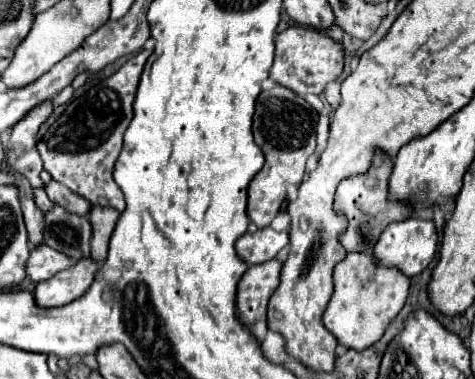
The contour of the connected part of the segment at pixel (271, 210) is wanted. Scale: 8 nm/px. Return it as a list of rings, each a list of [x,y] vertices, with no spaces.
[[[275,86],[259,94],[253,116],[253,136],[265,154],[265,166],[249,184],[247,204],[247,216],[257,224],[257,228],[269,226],[281,210],[289,186],[299,186],[303,182],[307,158],[315,150],[315,128],[317,112],[289,88]]]

